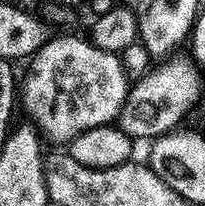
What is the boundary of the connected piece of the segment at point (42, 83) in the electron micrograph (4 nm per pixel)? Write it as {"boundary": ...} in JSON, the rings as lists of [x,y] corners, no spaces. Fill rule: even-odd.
{"boundary":[[[51,37],[29,59],[30,71],[26,83],[21,83],[20,98],[38,117],[36,126],[48,139],[69,144],[80,132],[88,128],[109,126],[126,109],[126,98],[131,83],[126,77],[119,55],[106,52],[85,37]]]}

